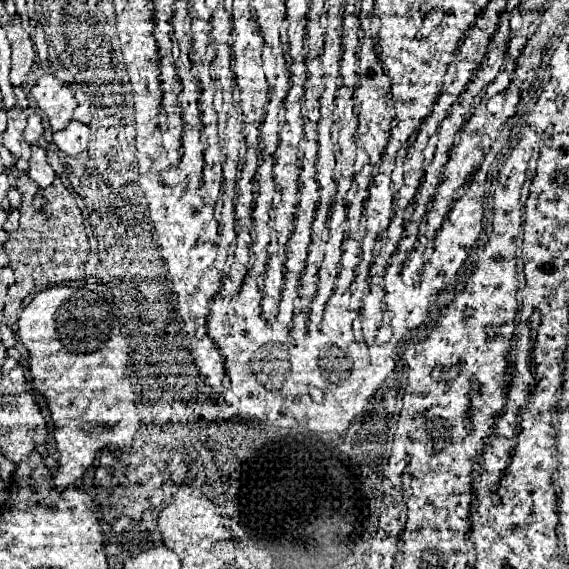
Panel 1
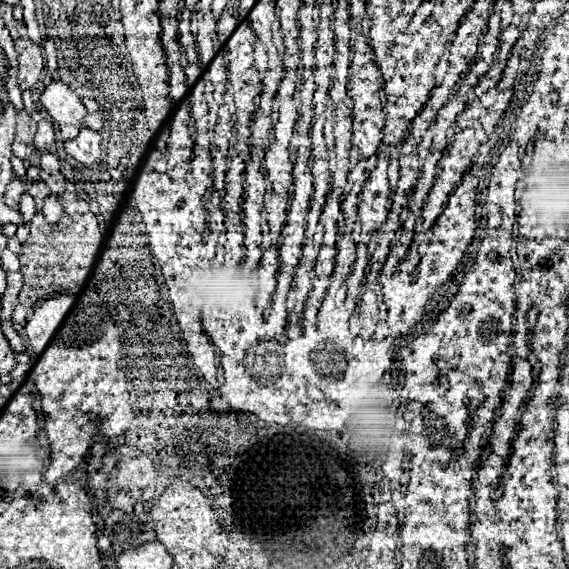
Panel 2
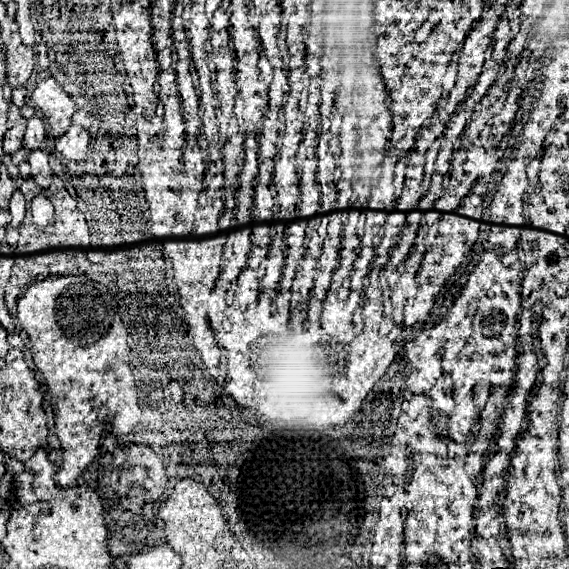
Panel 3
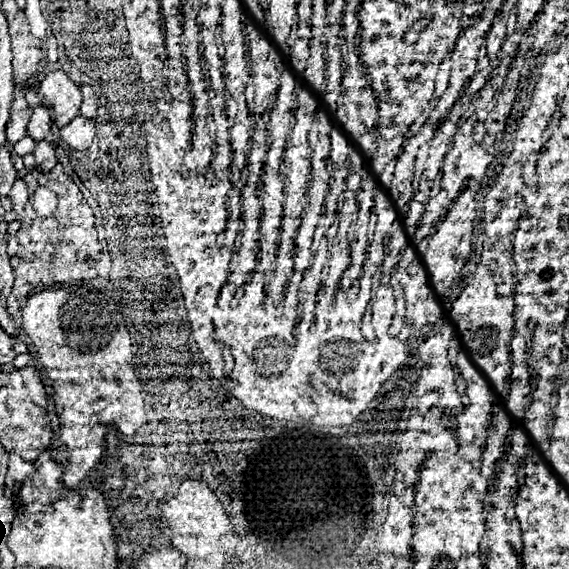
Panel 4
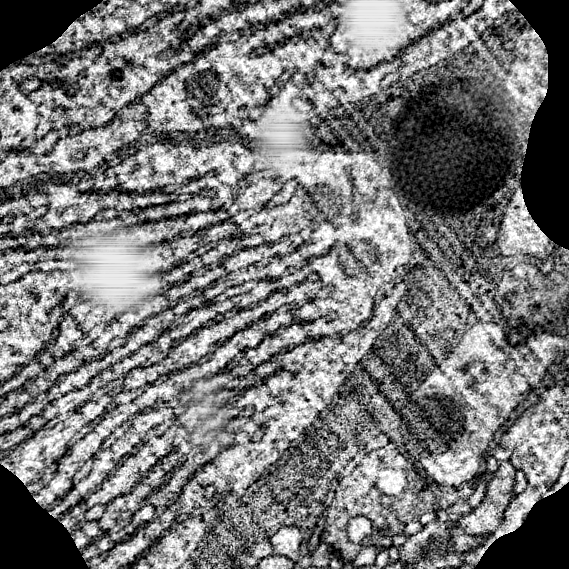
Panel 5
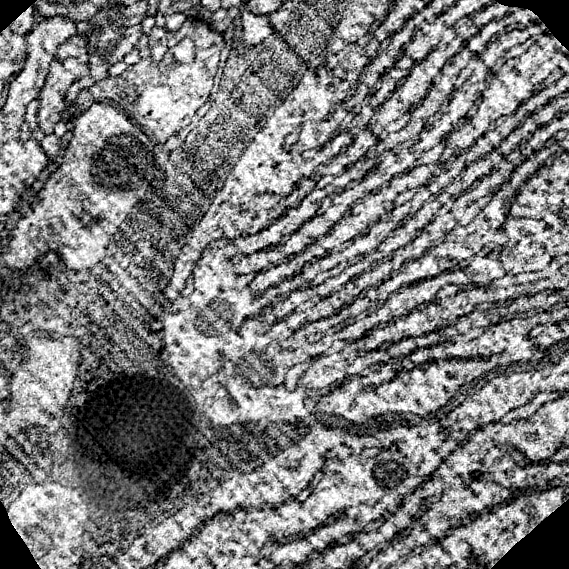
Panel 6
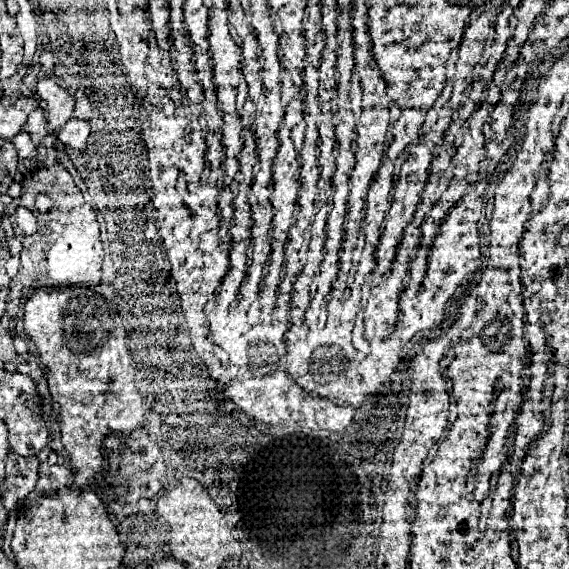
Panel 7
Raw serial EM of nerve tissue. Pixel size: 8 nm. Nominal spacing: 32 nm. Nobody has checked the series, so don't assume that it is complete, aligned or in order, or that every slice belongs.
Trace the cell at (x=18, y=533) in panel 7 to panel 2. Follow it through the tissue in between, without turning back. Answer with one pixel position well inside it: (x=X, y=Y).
(x=35, y=568)

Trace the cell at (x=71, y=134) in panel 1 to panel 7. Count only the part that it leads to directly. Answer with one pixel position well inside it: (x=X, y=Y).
(x=75, y=134)

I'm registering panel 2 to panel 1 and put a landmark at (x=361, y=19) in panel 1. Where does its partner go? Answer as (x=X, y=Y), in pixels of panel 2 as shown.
(x=354, y=14)

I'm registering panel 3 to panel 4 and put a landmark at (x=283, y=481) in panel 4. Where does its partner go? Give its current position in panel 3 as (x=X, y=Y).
(x=277, y=479)

